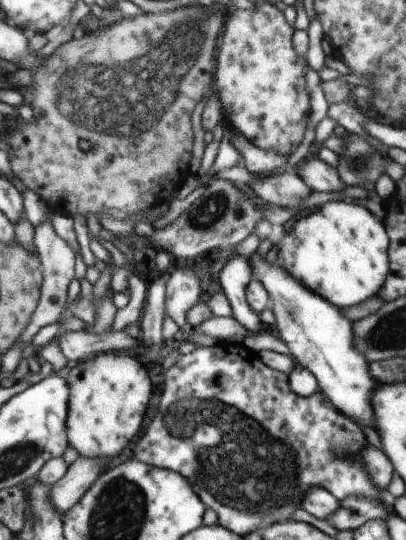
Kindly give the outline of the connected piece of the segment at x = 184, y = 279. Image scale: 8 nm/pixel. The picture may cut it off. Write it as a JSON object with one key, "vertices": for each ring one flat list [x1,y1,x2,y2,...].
{"vertices":[[176,267,167,274,164,297,164,315,178,326,179,334,190,334,191,326,186,323,185,314,200,299,198,275,192,267]]}

